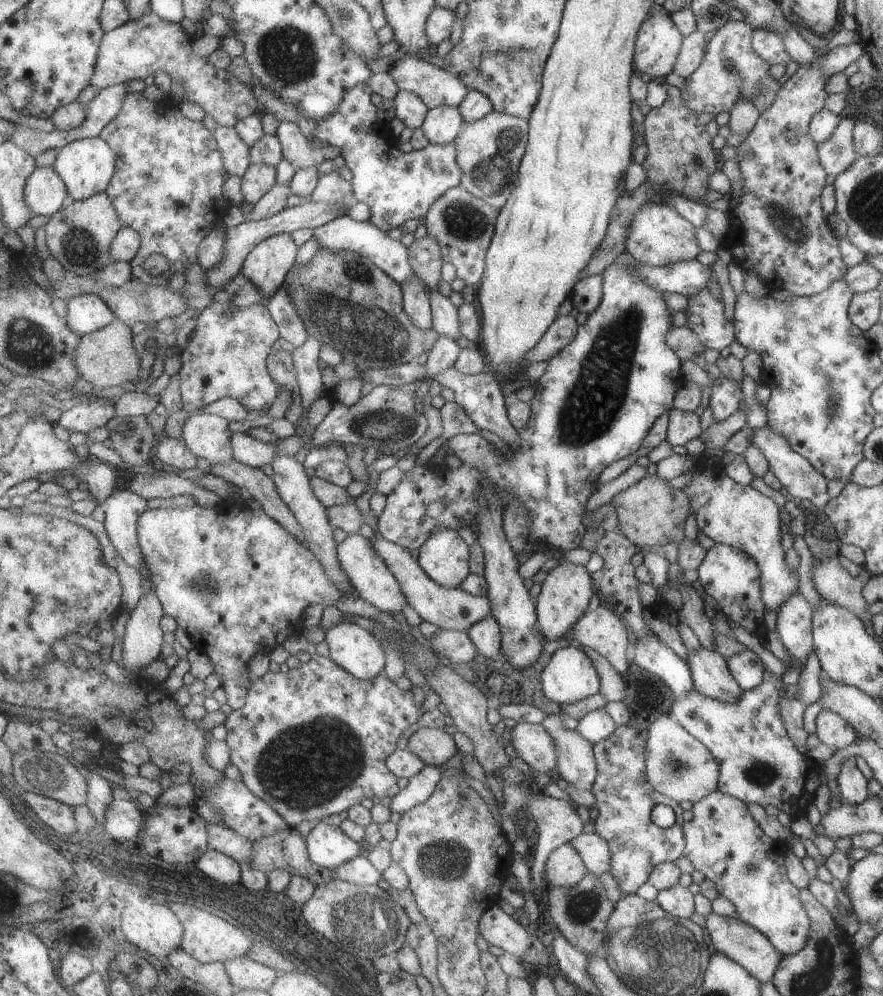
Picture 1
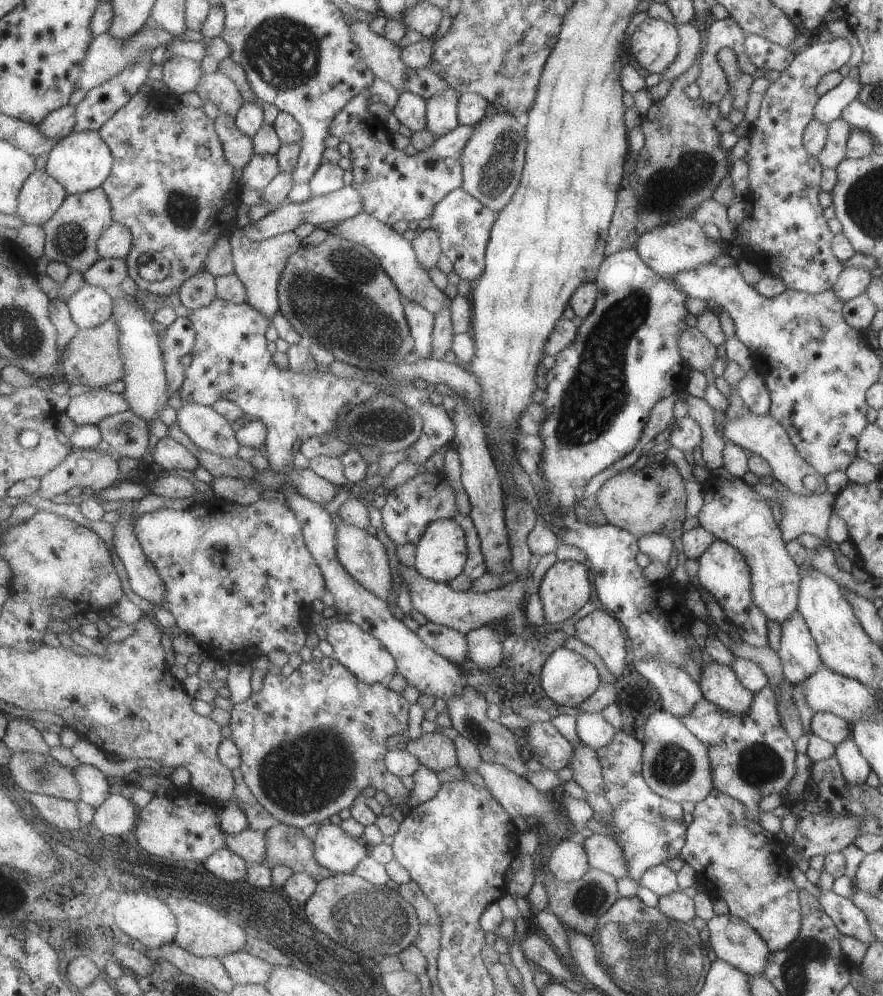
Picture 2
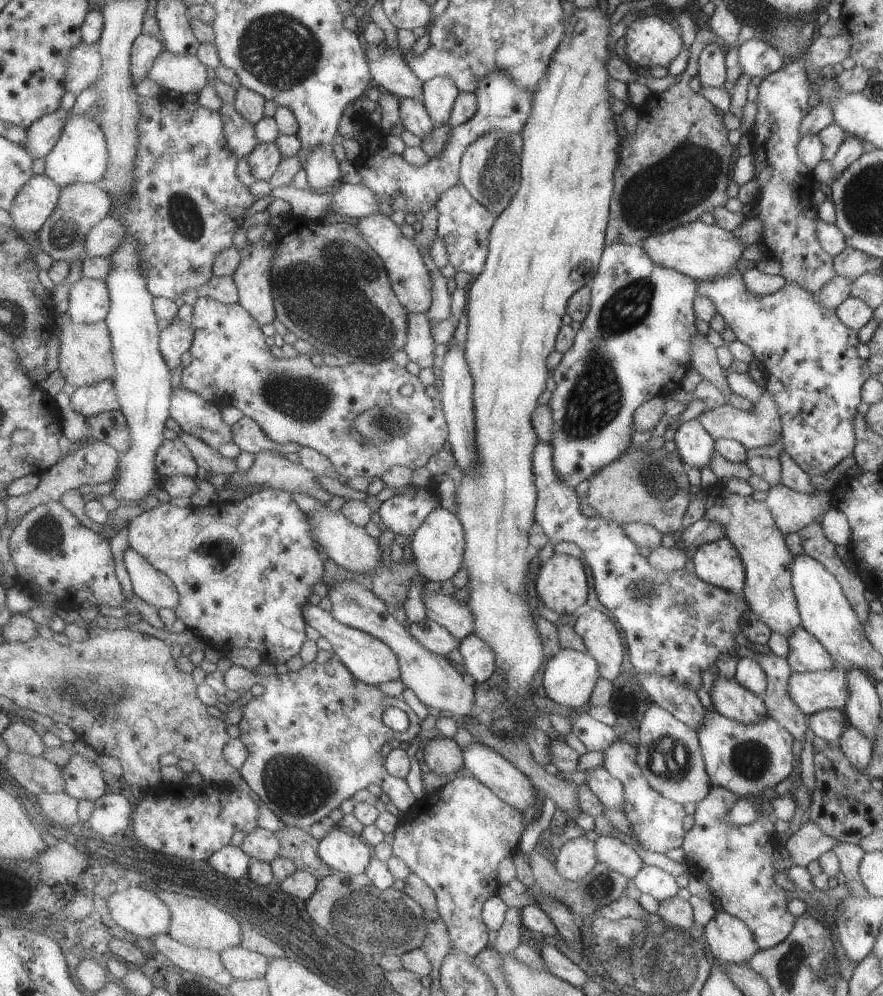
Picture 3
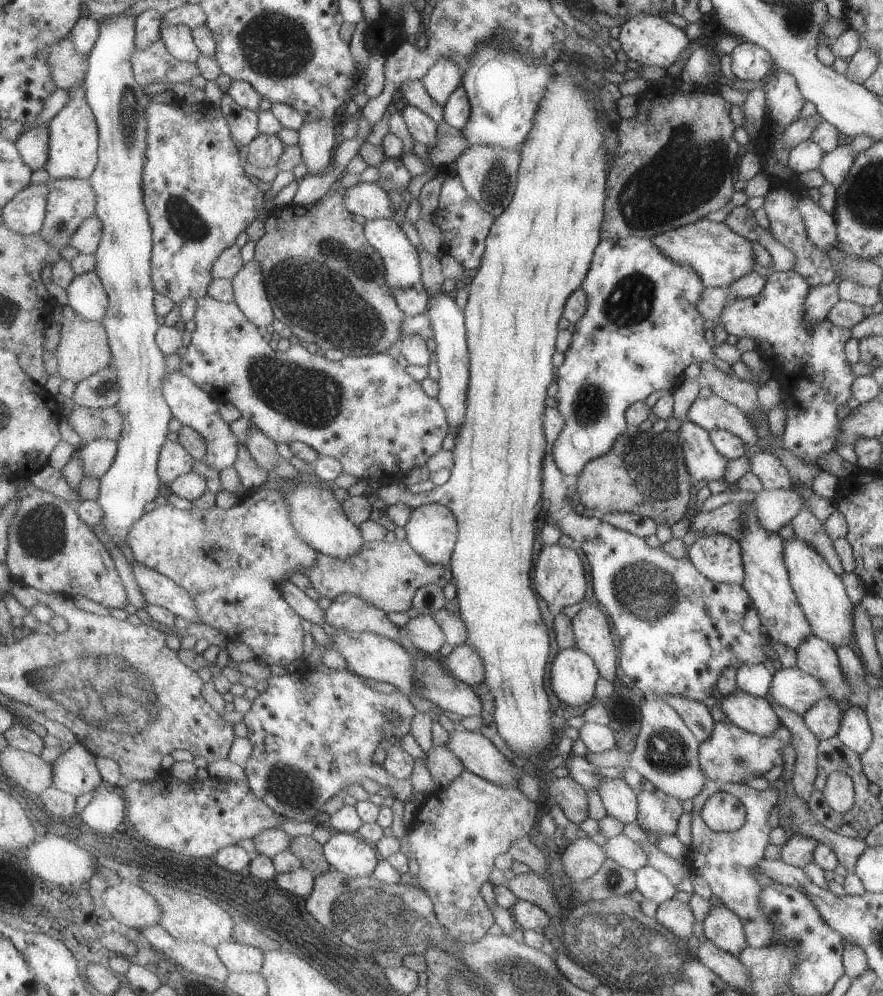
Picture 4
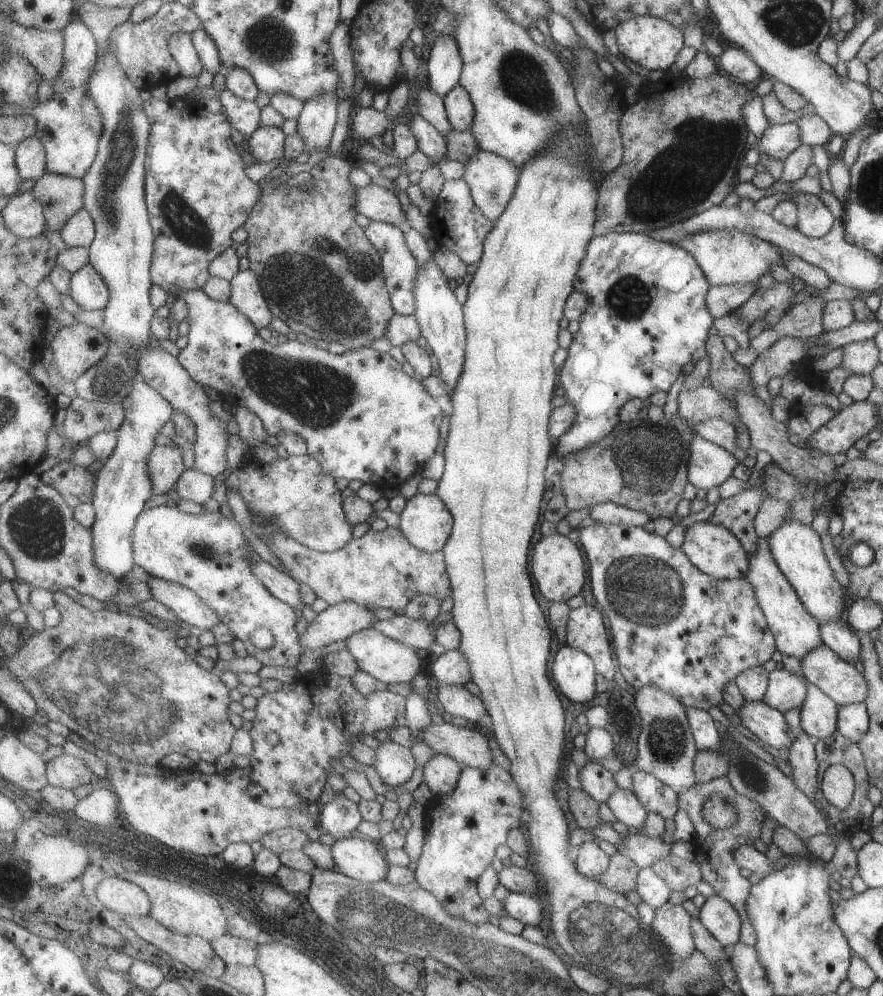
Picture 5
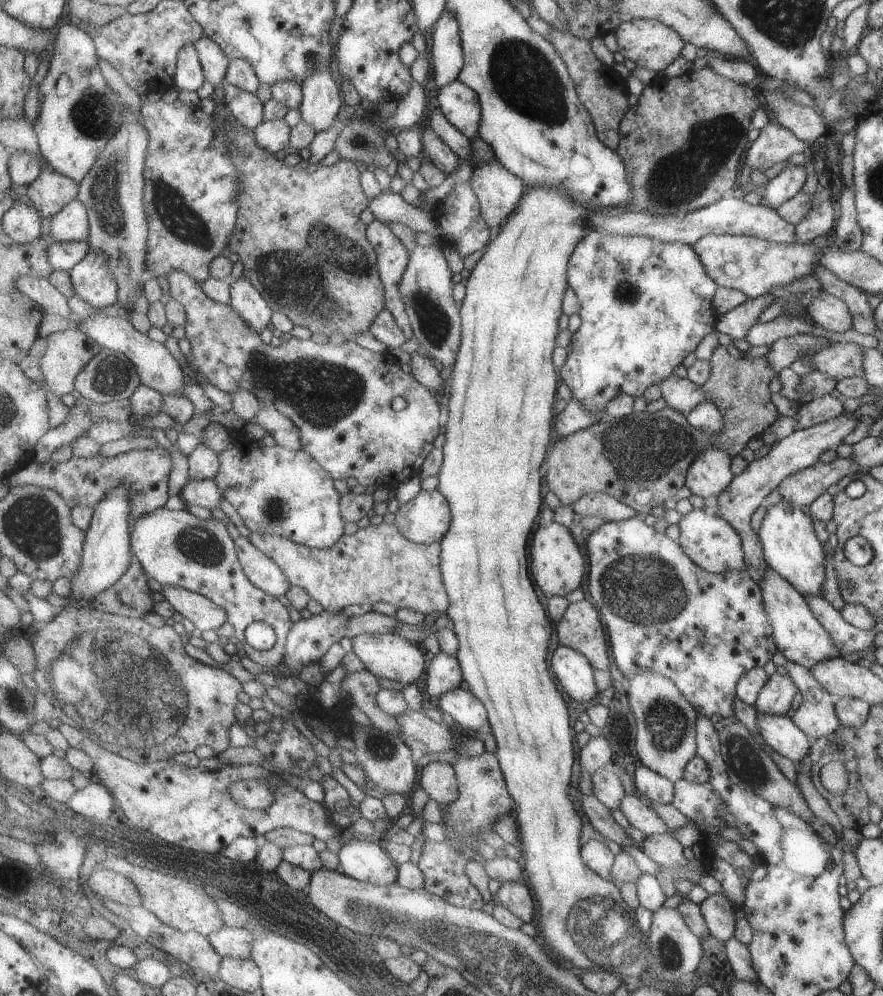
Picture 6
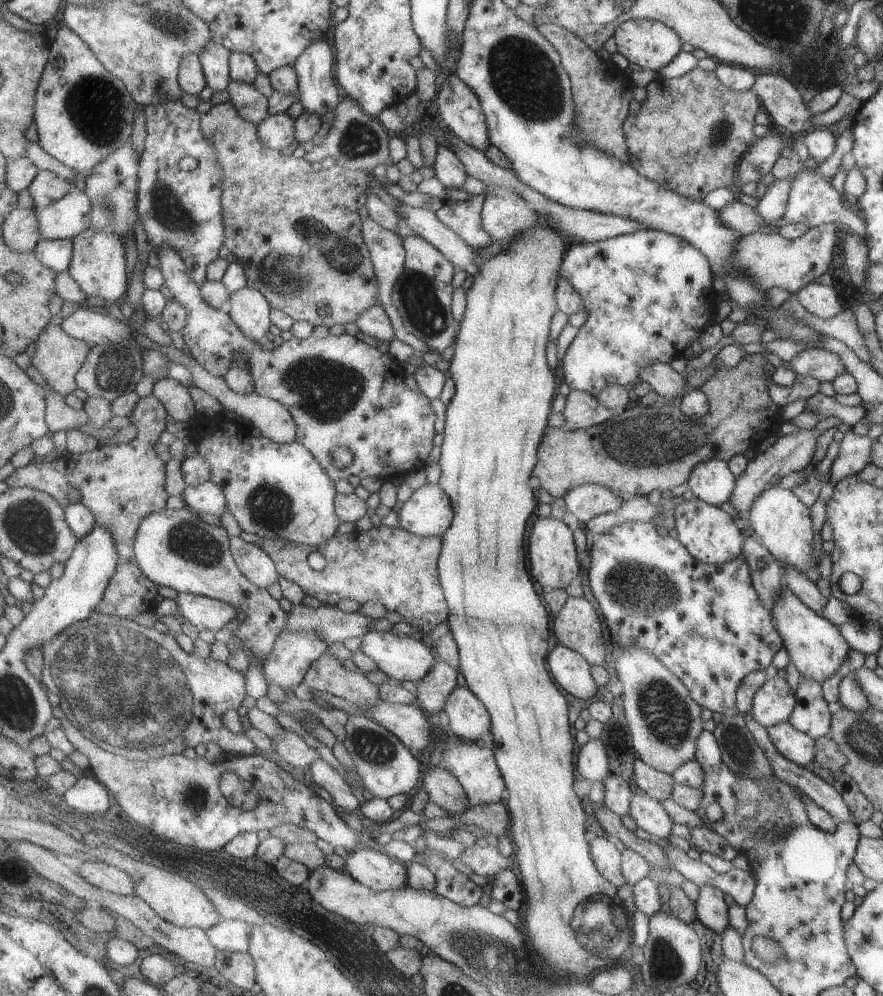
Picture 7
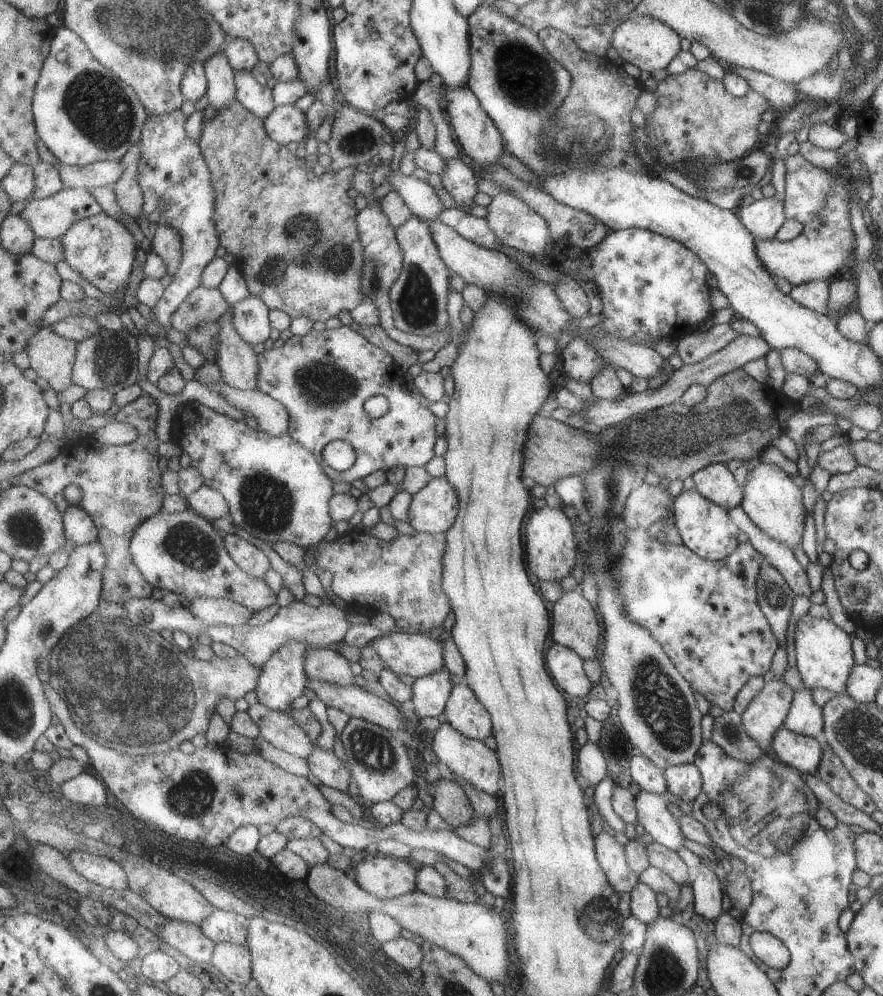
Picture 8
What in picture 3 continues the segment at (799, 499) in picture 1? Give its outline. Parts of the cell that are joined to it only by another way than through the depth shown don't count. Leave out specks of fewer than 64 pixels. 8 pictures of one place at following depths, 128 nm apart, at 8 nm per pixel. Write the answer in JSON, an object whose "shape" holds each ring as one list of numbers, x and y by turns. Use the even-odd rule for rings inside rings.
{"shape":[[766,392,758,396,754,408,749,411,742,411,732,406,730,403,723,404,712,410,708,408,697,417,697,420,704,426,704,430,708,432,716,441,718,438,726,438,740,442,747,450,753,448,764,448,764,446,772,446,780,440,782,436,782,424,773,400,772,394]]}

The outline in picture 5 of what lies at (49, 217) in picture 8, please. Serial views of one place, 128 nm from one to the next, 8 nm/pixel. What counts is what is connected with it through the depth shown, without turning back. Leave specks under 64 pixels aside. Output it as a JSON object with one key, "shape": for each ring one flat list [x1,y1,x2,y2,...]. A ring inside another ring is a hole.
{"shape":[[84,208,83,212,78,212,64,224,61,231,63,240,69,247,92,247,94,240,98,237,96,222,92,214]]}

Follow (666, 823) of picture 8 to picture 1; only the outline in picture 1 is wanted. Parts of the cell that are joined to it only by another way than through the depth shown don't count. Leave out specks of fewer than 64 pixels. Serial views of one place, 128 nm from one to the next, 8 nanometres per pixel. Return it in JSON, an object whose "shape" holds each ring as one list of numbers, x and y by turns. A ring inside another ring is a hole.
{"shape":[[550,714,543,723,558,744,560,775,581,790,591,790,598,774,593,745,578,729,568,730,564,724,565,718]]}

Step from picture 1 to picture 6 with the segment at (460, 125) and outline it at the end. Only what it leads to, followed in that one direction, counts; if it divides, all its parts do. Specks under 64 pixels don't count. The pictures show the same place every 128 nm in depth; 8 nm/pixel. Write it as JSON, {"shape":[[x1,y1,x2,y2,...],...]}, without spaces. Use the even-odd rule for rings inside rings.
{"shape":[[447,10,433,34,435,80,439,89,454,84,466,67,462,24]]}

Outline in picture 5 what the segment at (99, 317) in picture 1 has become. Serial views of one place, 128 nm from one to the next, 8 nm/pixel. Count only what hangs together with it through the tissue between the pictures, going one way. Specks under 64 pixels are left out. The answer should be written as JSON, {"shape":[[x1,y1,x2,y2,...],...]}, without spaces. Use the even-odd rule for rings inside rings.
{"shape":[[92,263,74,273,71,297,86,311,108,309,112,292,104,276]]}

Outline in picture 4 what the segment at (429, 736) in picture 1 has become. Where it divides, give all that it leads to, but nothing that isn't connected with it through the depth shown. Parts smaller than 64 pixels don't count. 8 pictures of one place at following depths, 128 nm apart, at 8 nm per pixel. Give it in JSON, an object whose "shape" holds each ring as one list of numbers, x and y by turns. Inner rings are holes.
{"shape":[[447,744,434,748,428,755,429,770,440,789,451,788,452,784,468,770]]}

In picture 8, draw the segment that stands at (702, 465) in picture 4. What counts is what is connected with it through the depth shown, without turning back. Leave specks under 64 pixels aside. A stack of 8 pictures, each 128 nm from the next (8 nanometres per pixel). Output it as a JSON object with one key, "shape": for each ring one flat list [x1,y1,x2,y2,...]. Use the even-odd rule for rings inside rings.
{"shape":[[727,463,709,464,695,472,692,480,695,482,694,489,726,510,740,505,744,498,743,488]]}

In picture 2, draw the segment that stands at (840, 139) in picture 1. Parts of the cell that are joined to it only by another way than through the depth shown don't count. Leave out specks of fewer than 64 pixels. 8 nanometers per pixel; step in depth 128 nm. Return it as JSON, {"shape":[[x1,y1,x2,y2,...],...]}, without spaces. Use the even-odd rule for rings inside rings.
{"shape":[[842,118,834,120,828,126,826,145,817,156,818,162,824,169,836,169,838,164,846,159,848,138,852,130,850,124]]}

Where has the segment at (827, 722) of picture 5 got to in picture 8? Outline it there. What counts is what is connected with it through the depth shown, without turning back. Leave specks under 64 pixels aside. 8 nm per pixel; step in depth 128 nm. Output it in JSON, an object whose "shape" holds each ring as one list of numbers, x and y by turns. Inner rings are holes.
{"shape":[[805,687,794,691,792,706,783,727,799,735,818,738,823,734,824,725,823,708,814,702,812,689]]}

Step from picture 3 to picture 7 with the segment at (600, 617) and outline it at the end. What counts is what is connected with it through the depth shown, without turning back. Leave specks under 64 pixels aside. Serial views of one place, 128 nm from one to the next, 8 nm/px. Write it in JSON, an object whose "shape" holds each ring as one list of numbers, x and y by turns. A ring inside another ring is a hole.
{"shape":[[570,598,556,617,556,632,562,645,580,652,590,664,604,664,602,624,586,598]]}

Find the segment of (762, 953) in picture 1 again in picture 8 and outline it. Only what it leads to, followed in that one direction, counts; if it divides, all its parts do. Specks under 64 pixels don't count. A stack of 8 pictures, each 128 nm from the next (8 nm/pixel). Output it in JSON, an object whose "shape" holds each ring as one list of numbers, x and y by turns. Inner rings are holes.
{"shape":[[702,863,698,868,700,873,691,883,695,894,694,909,700,916,714,923,724,911,722,900,725,892,722,891,720,880,710,868]]}

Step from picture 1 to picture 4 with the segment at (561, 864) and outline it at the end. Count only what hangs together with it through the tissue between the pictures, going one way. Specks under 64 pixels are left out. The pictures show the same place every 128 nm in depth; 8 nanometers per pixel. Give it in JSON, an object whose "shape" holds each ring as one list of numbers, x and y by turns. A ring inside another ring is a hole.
{"shape":[[581,839,562,851,563,864,573,884,592,878,607,859,604,848,591,839]]}

